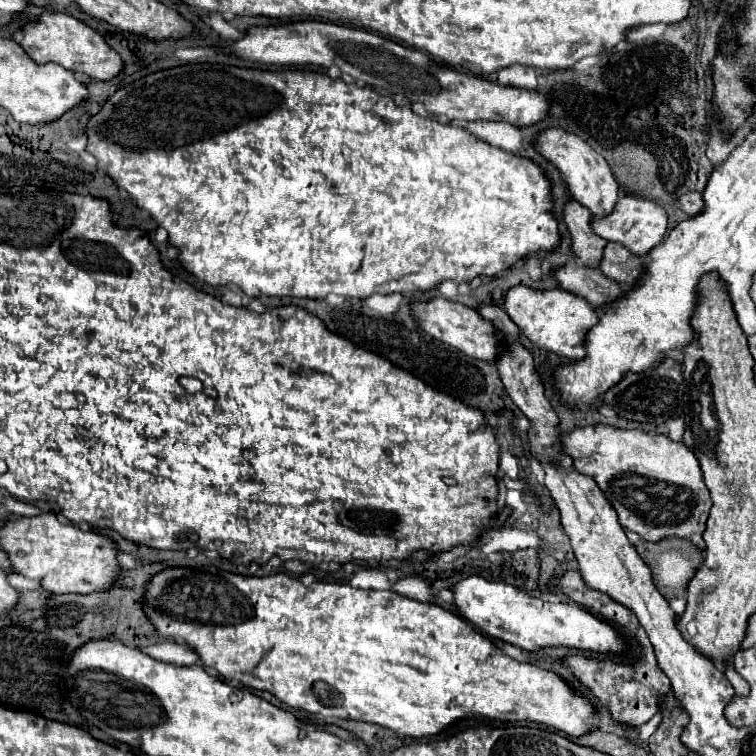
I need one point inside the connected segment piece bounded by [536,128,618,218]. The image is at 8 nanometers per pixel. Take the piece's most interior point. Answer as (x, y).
(590, 180)

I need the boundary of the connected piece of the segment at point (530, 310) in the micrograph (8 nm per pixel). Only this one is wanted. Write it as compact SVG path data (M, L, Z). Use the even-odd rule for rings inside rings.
M522 284L514 286L514 288L510 288L510 292L506 296L504 308L506 308L506 314L520 328L520 332L532 344L536 344L552 354L570 358L570 360L582 360L586 356L584 338L590 332L590 328L594 328L598 324L598 314L594 312L594 308L584 298L570 294L562 288L538 292L528 286L522 286Z

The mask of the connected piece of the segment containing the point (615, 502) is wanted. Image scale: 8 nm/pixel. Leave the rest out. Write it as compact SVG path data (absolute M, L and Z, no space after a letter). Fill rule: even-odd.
M596 424L562 436L562 448L570 452L578 472L596 480L624 528L640 534L648 542L680 536L700 550L706 548L702 532L712 500L706 492L700 464L684 442L674 442L664 434Z

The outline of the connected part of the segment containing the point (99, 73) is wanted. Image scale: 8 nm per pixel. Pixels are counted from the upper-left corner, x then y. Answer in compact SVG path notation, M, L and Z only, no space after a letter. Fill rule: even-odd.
M44 14L40 22L24 24L22 26L24 38L20 40L20 46L30 54L30 58L38 64L60 64L66 70L82 72L90 76L92 80L112 80L122 72L122 60L120 56L106 44L106 40L88 28L86 24L78 22L72 16L66 14Z

